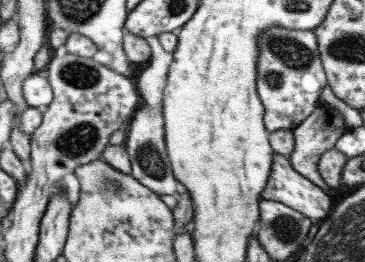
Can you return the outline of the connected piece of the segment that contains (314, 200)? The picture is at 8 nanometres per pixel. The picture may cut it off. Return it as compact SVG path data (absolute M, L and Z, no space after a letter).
M275 153L269 177L259 197L282 203L312 221L323 220L333 202L320 187L291 169L287 157Z

